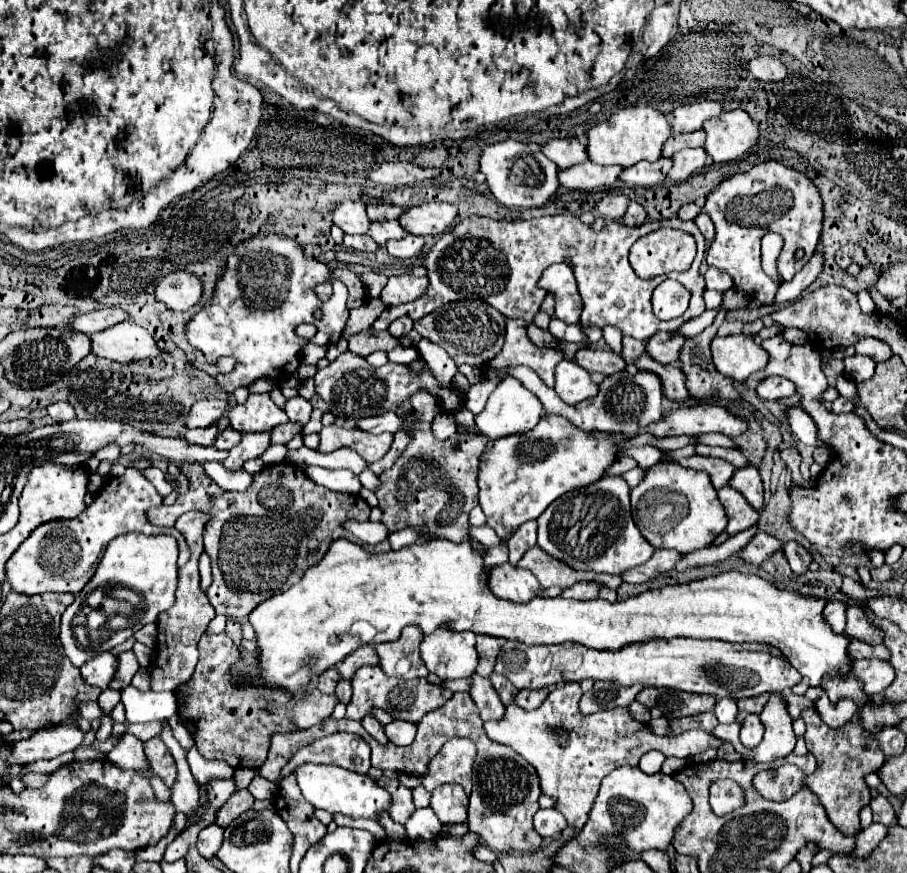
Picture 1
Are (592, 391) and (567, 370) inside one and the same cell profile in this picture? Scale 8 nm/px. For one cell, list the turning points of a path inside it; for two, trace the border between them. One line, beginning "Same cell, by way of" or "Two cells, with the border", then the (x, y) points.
Same cell, by way of (576, 372)

